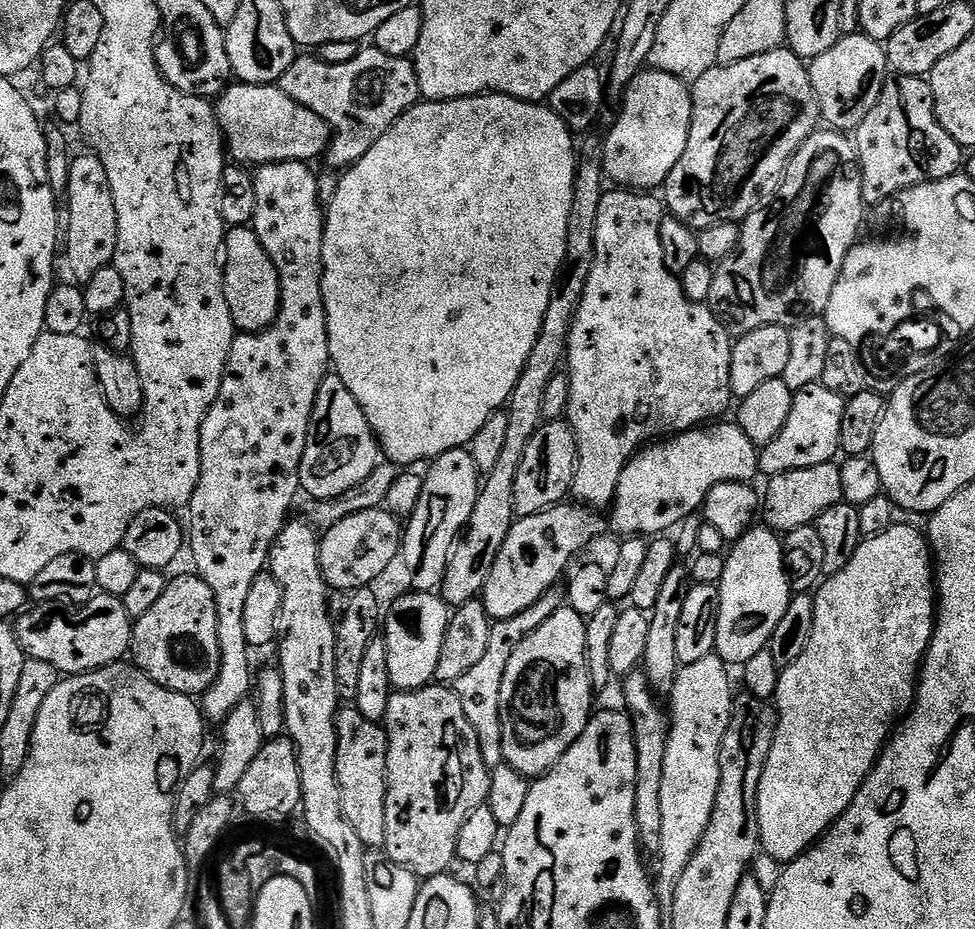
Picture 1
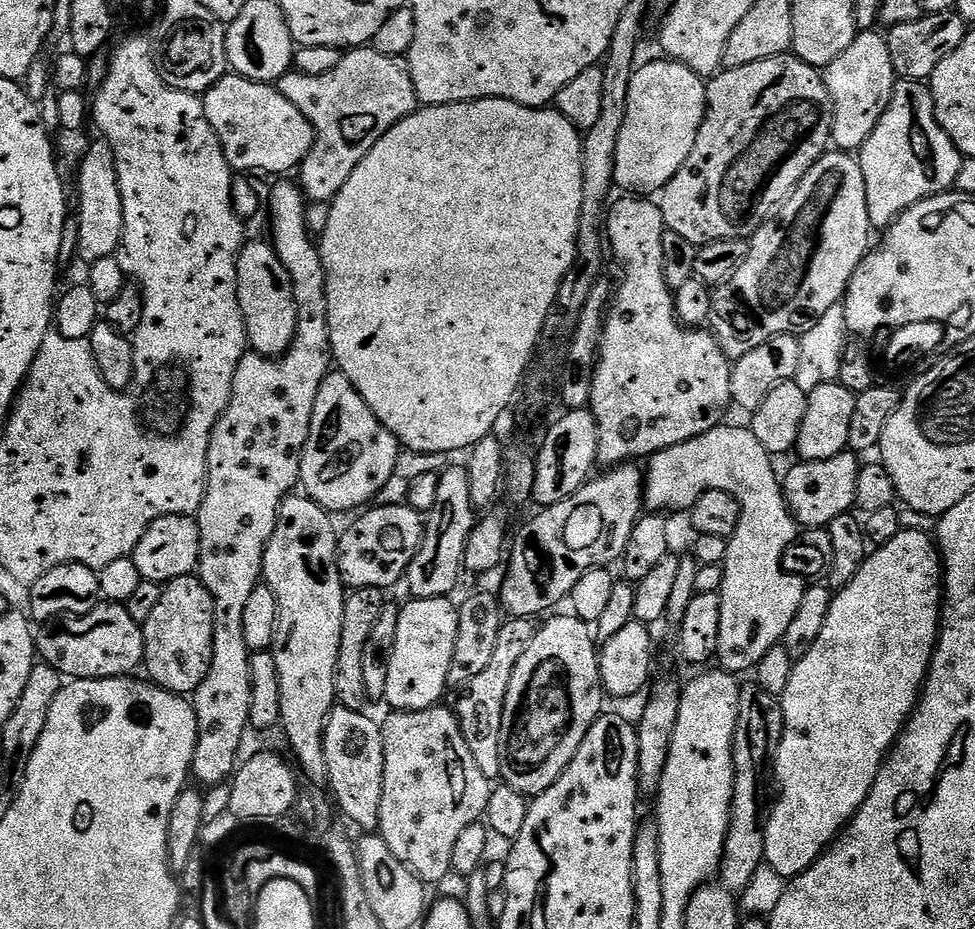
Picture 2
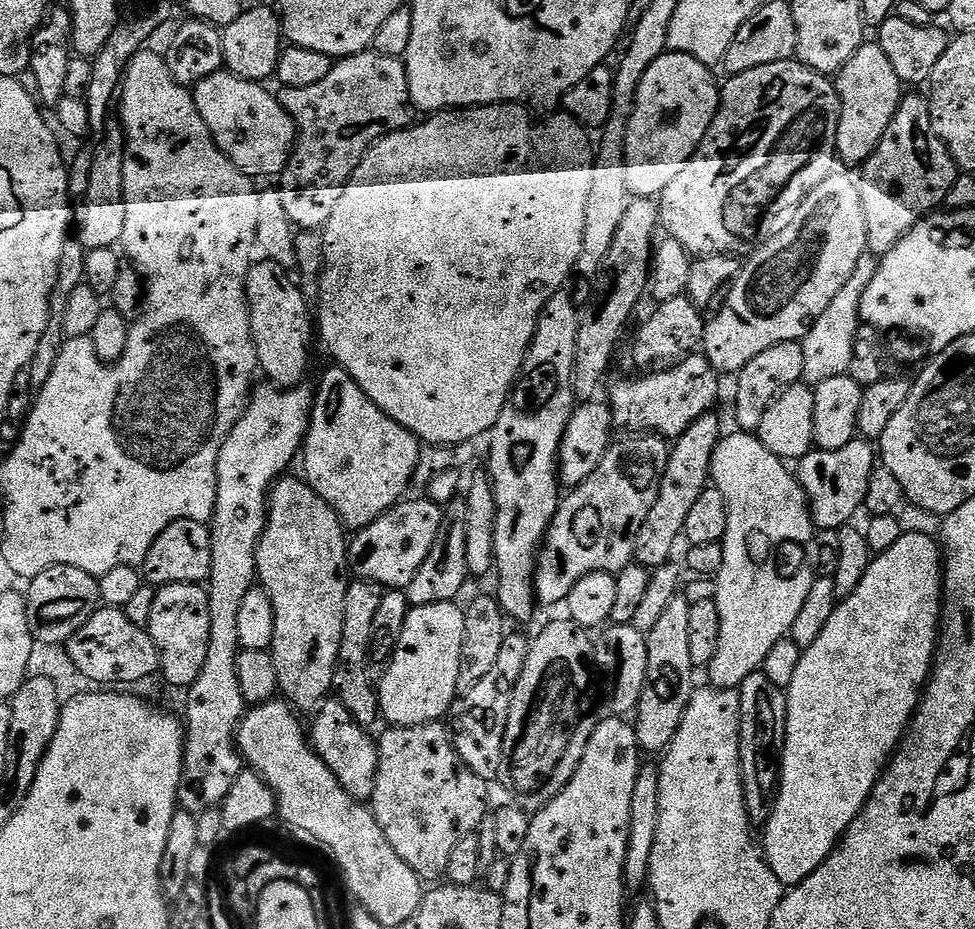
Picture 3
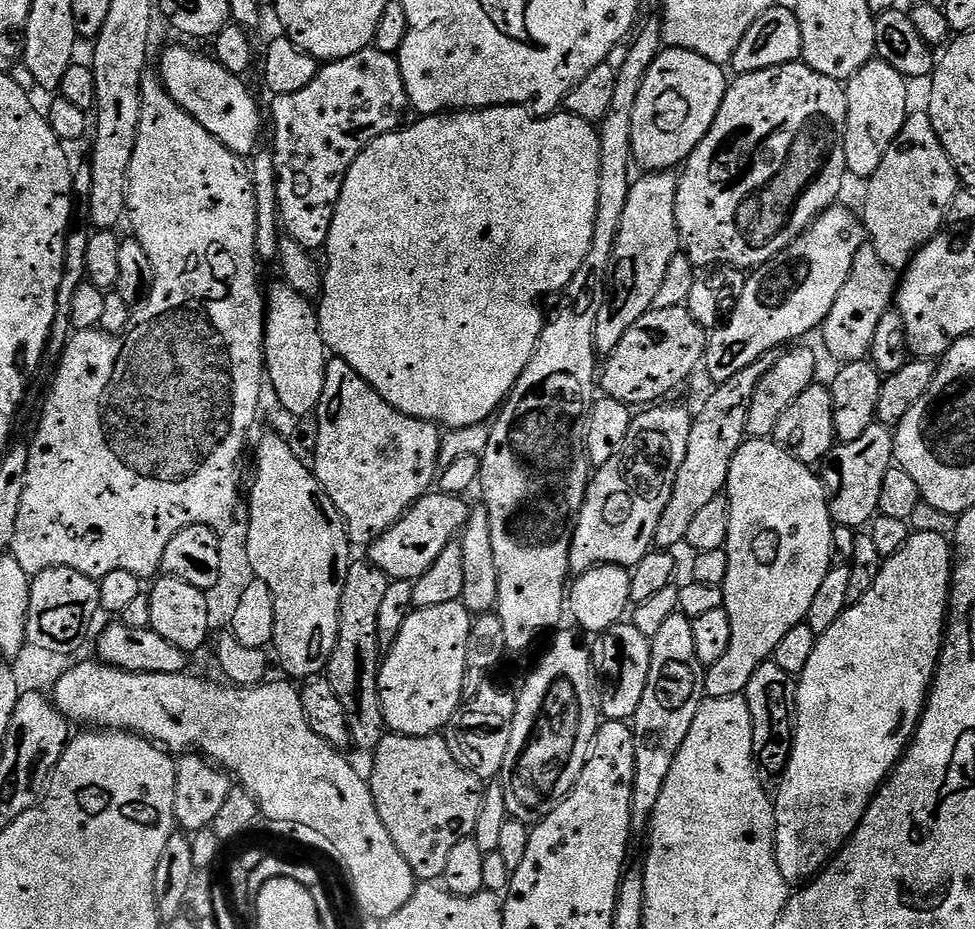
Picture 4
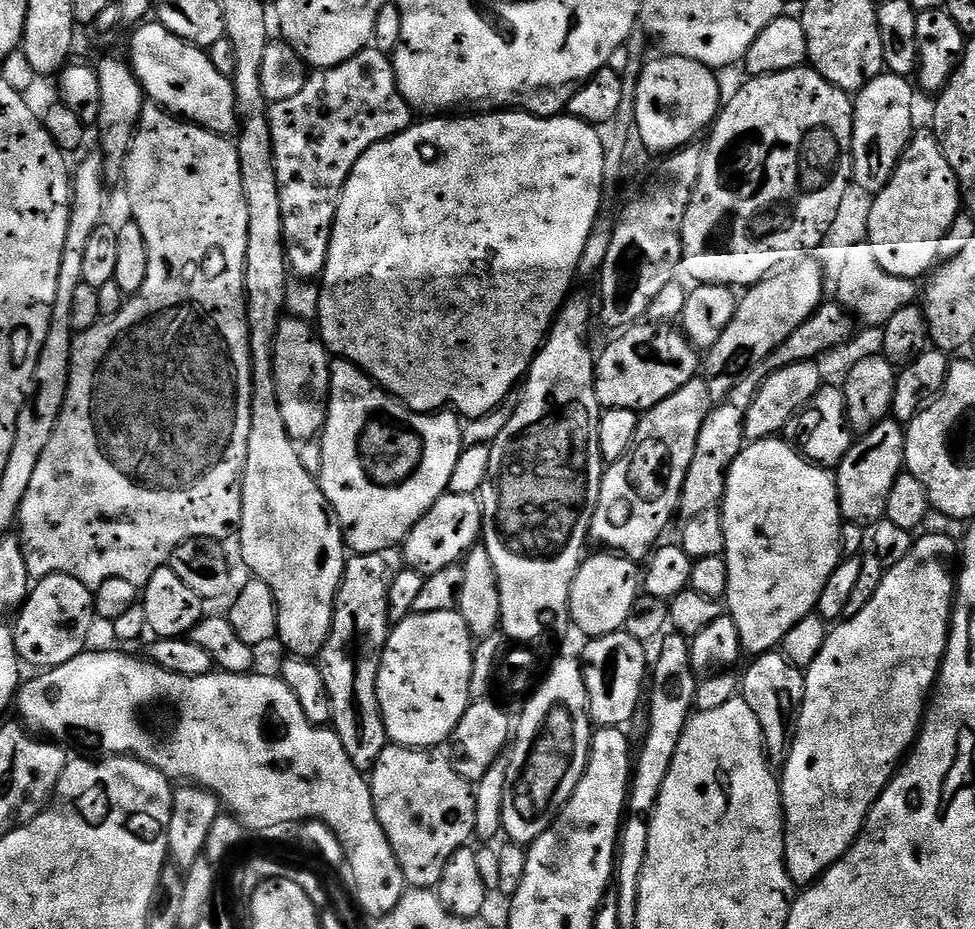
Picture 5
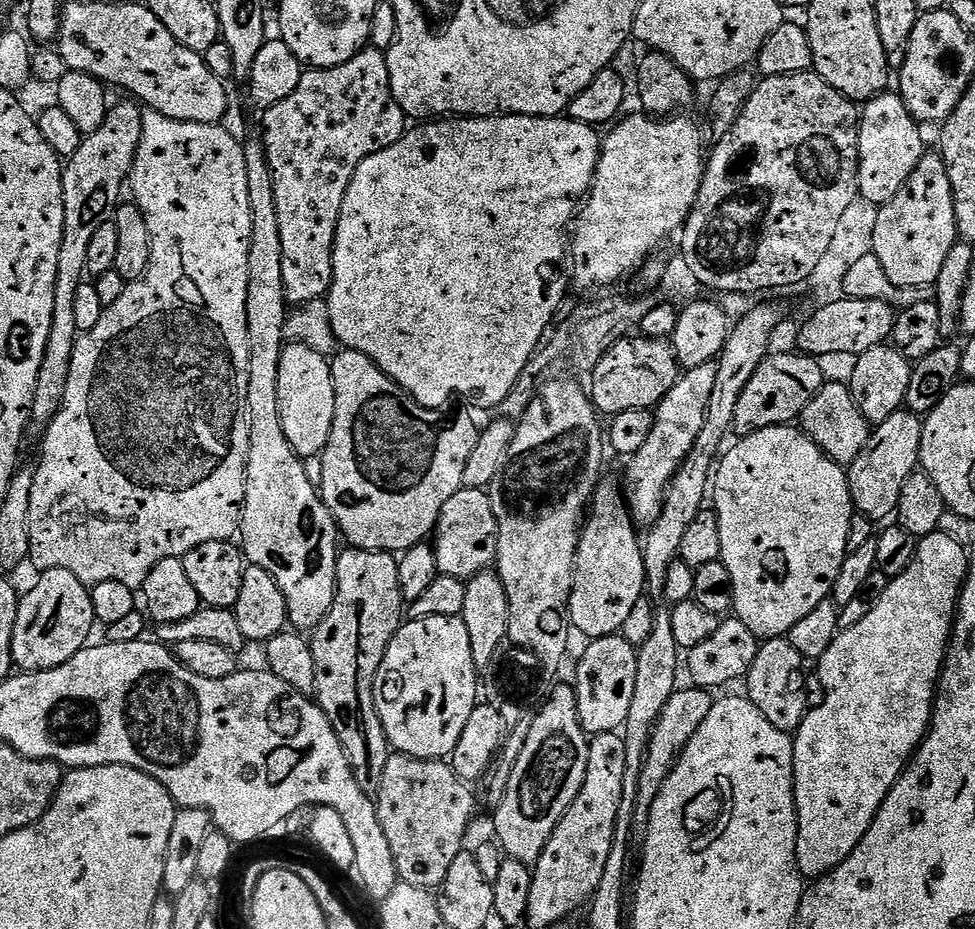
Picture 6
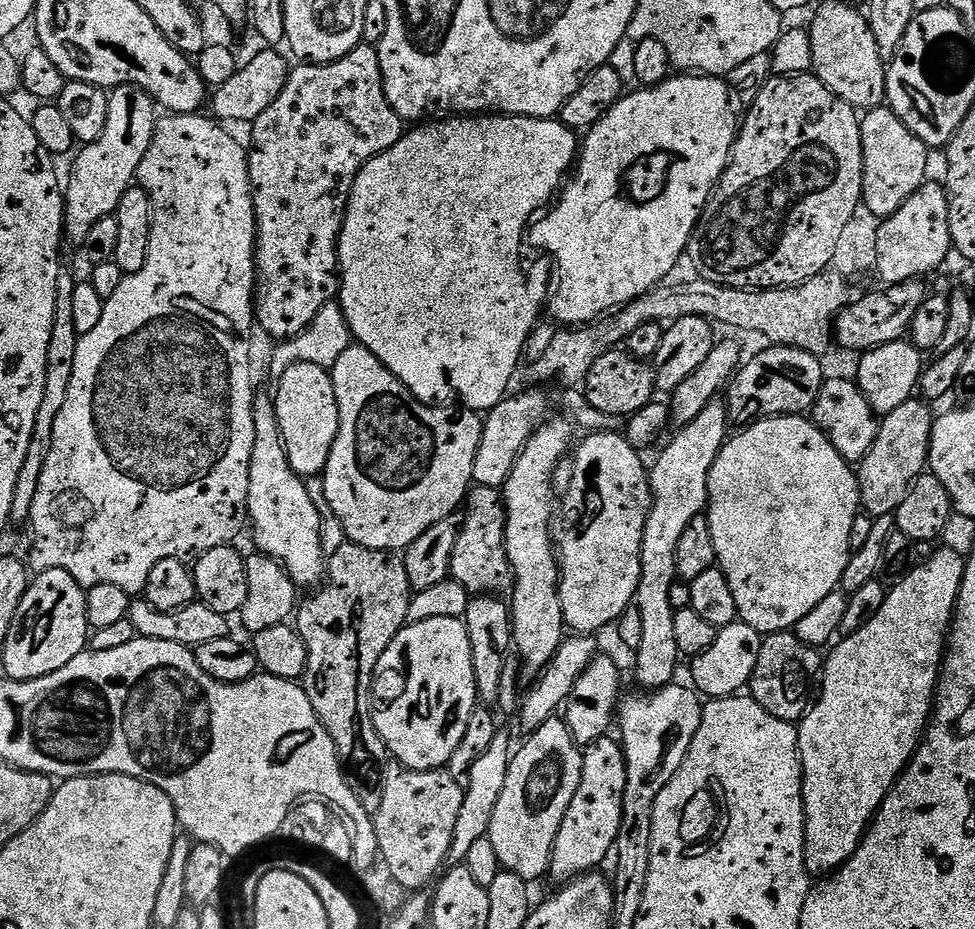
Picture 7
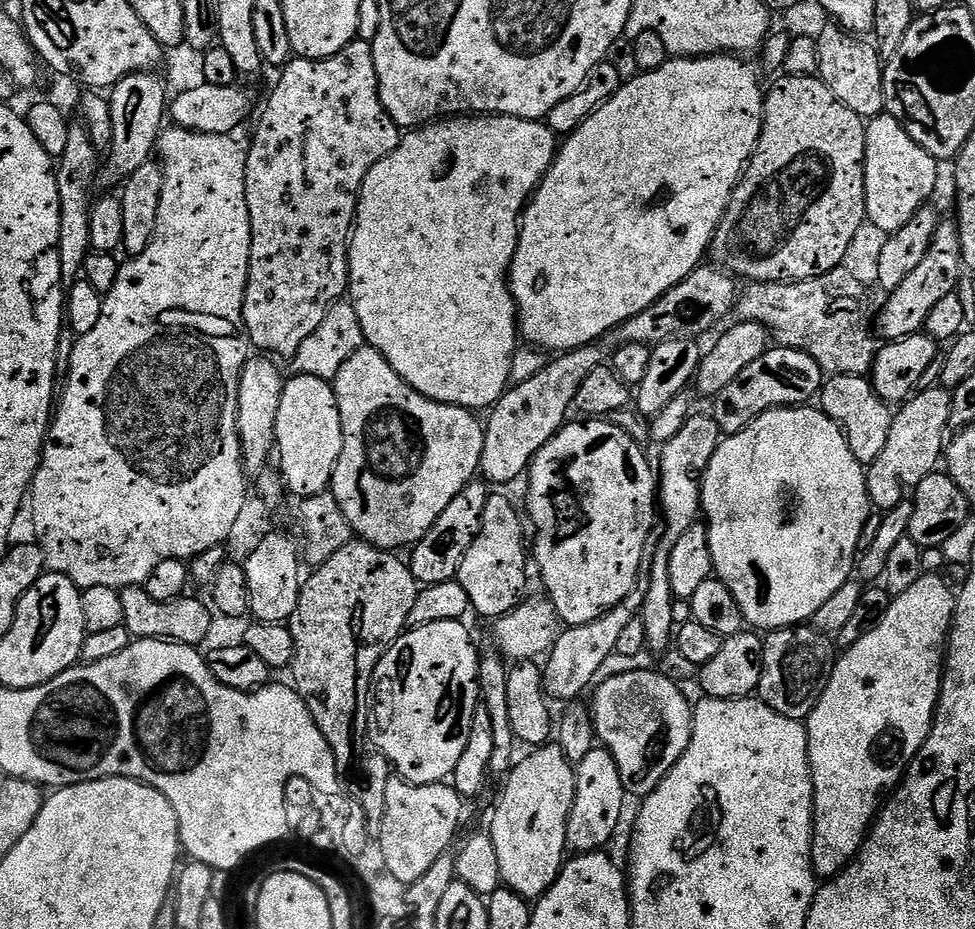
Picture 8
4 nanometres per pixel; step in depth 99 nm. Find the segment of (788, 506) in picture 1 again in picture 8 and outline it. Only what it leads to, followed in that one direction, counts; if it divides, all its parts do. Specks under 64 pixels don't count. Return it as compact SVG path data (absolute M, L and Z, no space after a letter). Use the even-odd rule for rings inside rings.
M943 386L919 389L895 409L890 426L890 438L886 438L886 447L866 468L868 499L875 507L877 504L880 510L887 510L898 506L900 501L905 499L906 493L915 489L918 482L922 482L922 478L937 471L939 464L936 463L939 460L941 463L946 452L951 413L952 393Z

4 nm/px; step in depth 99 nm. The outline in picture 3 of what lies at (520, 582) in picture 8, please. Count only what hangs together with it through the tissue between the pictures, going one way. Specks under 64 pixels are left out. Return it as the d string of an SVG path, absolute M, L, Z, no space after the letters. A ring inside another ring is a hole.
M404 498L400 503L384 512L370 526L359 529L351 537L348 545L348 566L353 577L361 580L369 580L375 584L380 584L385 590L406 590L410 582L414 582L414 574L426 562L426 554L434 546L438 538L438 530L444 521L444 508L427 498Z

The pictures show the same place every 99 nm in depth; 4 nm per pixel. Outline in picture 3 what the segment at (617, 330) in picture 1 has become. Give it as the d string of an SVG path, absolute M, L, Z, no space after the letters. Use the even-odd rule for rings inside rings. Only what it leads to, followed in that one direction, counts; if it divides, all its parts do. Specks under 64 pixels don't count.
M689 354L683 360L665 367L663 370L652 370L647 374L640 374L637 380L620 380L612 388L610 407L612 419L632 434L655 434L665 438L681 436L689 426L707 412L717 406L716 395L720 392L721 377L714 370L714 366L702 354Z

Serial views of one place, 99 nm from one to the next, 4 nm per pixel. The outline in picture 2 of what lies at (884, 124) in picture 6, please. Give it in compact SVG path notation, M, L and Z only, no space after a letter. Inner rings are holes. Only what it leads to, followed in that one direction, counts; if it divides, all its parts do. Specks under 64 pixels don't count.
M864 30L822 70L824 85L832 99L832 144L839 151L855 153L870 138L896 89L898 79L890 62L888 41L879 31Z

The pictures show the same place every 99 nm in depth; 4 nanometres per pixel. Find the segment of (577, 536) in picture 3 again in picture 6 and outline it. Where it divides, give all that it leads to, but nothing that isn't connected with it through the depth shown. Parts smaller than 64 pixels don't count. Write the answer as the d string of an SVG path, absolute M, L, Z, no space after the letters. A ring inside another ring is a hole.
M715 363L689 368L656 405L650 438L646 438L642 450L638 450L638 454L634 454L627 461L628 473L625 474L624 480L622 479L626 489L628 511L637 525L650 526L656 521L658 514L662 514L664 490L688 457L706 422L710 394L714 394L714 378L718 378Z

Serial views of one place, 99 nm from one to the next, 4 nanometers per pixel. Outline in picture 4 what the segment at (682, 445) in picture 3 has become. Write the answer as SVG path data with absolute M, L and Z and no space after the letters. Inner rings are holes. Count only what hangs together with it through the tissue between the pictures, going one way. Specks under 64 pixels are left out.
M779 351L767 352L758 362L746 366L746 370L738 370L734 378L726 378L726 382L715 385L708 396L708 401L692 418L690 438L686 442L686 458L682 458L682 466L678 466L678 478L674 478L674 486L670 494L670 502L666 502L666 510L662 510L662 518L658 518L655 547L660 550L676 550L679 544L686 541L686 530L694 517L702 511L702 506L710 502L710 498L721 495L728 486L728 471L732 465L734 454L744 443L748 430L748 407L754 398L754 390L758 382L778 362Z

